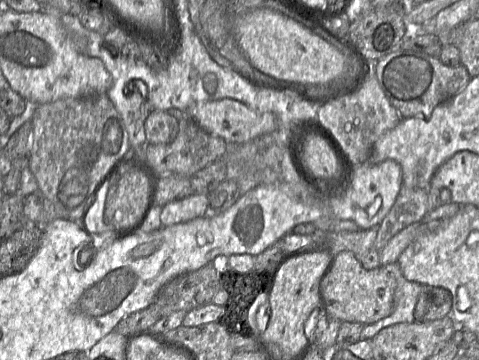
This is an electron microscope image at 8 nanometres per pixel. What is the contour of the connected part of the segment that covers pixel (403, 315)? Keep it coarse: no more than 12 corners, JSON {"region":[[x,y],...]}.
{"region":[[397,263],[390,268],[396,282],[393,310],[363,325],[360,340],[383,328],[415,321],[422,285],[405,278]]}

